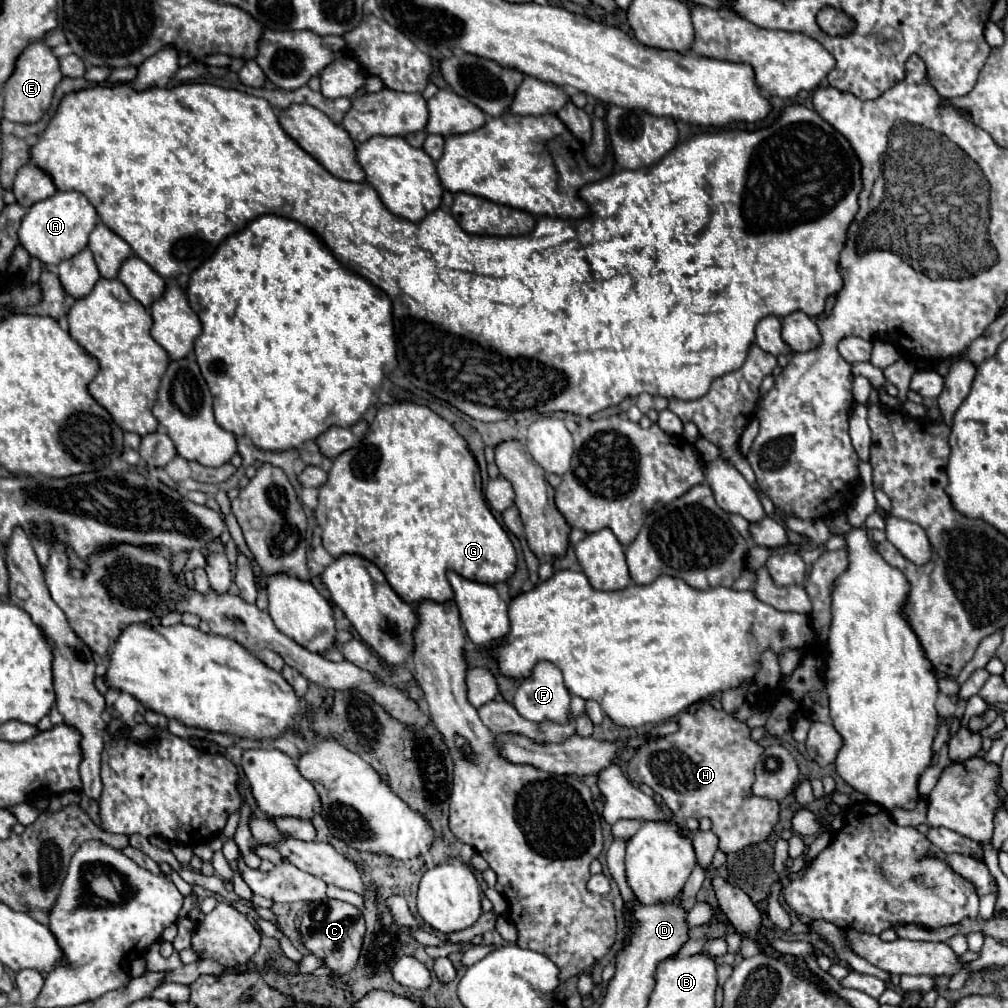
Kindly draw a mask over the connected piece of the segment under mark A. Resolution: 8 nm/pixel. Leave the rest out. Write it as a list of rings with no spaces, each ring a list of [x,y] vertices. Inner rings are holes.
[[[55,192],[51,198],[33,204],[21,220],[19,242],[29,252],[29,256],[41,260],[45,266],[57,266],[69,260],[87,246],[89,234],[97,224],[97,212],[91,202],[79,192]]]

